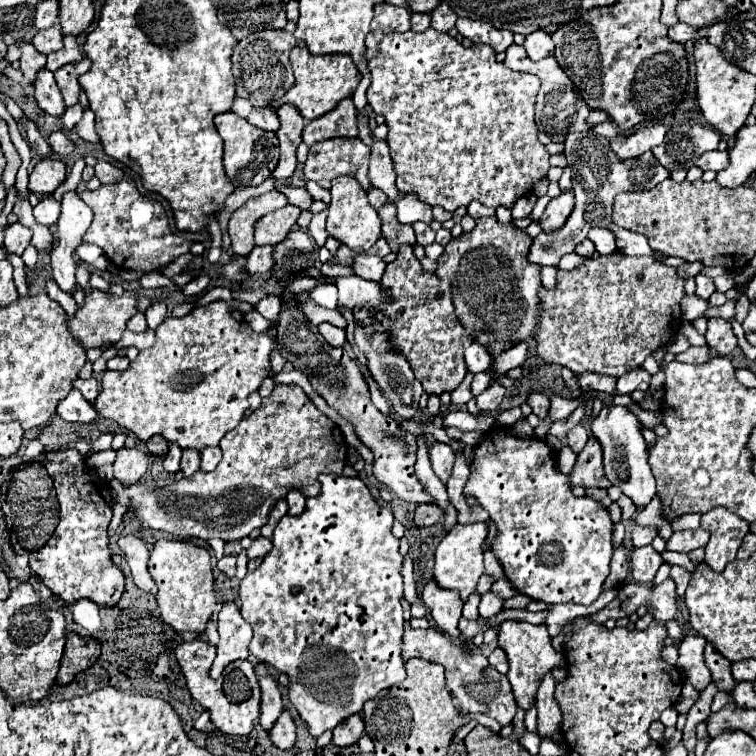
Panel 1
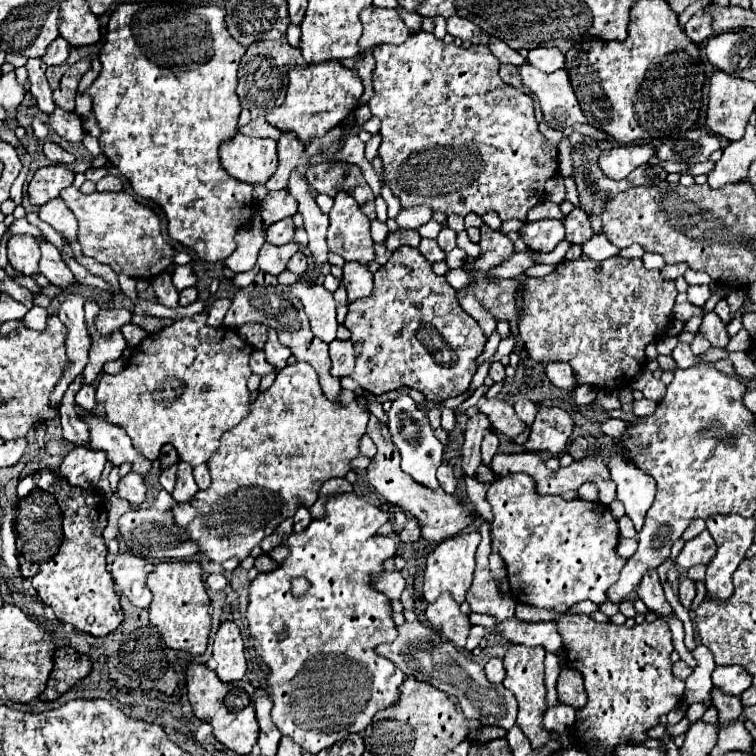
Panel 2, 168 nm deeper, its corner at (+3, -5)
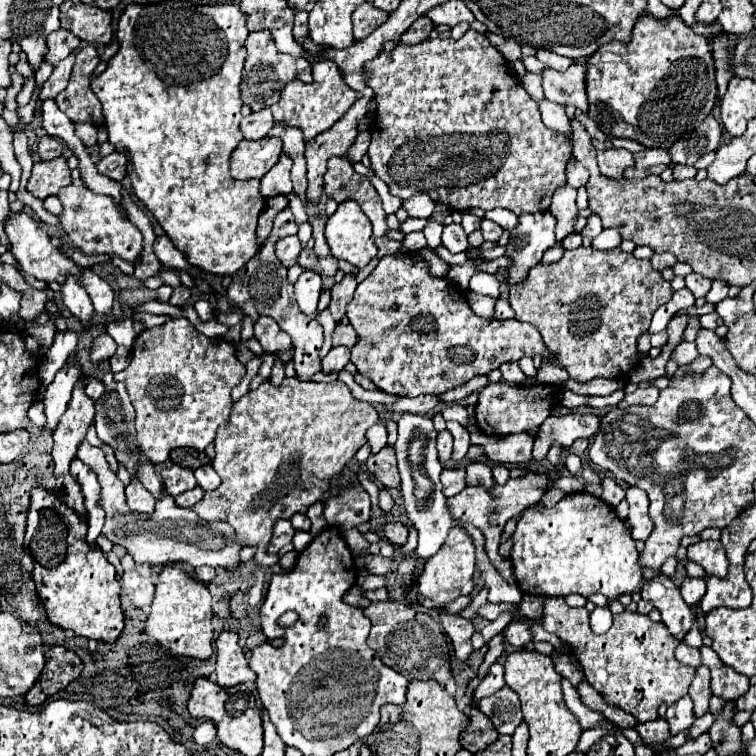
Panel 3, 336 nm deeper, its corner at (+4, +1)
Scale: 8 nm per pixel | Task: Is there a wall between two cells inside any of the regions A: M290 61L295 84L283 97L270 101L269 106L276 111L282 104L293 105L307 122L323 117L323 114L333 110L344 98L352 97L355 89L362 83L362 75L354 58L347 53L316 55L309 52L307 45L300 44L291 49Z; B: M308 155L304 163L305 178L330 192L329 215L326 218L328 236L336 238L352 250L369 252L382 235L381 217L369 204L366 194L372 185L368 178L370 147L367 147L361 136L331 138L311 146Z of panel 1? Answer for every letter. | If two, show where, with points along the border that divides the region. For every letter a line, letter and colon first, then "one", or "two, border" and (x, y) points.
A: one
B: two, border (329, 189), (330, 183), (337, 176), (350, 175), (365, 191)

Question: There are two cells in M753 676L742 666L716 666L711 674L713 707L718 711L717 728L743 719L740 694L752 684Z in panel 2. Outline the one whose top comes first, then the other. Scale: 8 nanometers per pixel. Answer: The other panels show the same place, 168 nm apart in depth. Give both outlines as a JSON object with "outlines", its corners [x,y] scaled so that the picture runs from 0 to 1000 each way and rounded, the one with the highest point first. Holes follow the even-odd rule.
{"outlines":[[[[947,881],[940,892],[943,907],[960,919],[979,921],[995,905],[996,894],[991,893],[981,881]]],[[[943,907],[940,922],[943,935],[950,940],[948,963],[983,951],[983,933],[979,921],[960,919]]]]}

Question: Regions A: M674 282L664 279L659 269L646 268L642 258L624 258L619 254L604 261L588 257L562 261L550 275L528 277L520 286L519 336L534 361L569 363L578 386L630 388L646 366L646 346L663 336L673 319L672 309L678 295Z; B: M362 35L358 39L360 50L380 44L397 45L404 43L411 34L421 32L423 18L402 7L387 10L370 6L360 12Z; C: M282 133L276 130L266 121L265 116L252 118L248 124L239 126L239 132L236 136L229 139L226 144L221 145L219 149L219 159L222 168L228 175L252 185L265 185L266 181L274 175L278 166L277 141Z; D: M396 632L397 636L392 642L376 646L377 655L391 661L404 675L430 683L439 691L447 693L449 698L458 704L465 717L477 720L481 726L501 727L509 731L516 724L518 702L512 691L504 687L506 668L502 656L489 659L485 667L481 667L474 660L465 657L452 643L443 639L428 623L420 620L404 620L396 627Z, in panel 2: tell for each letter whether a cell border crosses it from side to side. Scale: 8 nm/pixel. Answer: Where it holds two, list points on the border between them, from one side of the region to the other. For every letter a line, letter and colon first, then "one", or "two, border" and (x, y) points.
A: one
B: two, border (397, 9), (399, 17), (411, 33)
C: two, border (238, 132), (248, 136), (268, 137), (276, 142)
D: two, border (484, 667), (485, 677), (490, 682), (502, 684)

